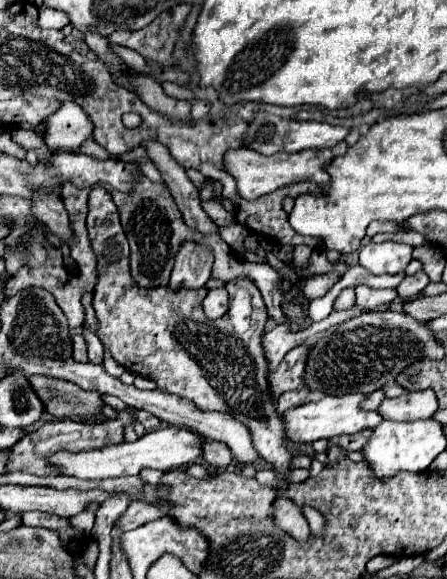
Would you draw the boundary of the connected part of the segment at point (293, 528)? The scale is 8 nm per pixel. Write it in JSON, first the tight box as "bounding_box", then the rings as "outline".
{"bounding_box":[275,502,309,542],"outline":[[[279,502],[279,506],[275,506],[275,522],[279,522],[279,526],[283,526],[283,530],[287,530],[293,538],[299,538],[299,542],[307,540],[309,524],[299,508],[291,506],[291,502]]]}

